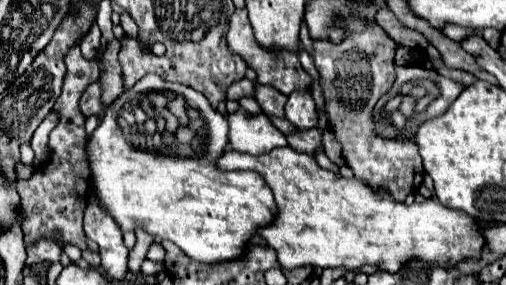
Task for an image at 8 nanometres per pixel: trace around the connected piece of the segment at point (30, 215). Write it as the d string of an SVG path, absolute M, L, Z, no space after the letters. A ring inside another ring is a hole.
M75 46L67 56L67 76L63 82L63 92L55 102L55 110L59 112L59 124L49 136L49 148L51 148L51 160L45 170L35 170L28 180L16 182L19 198L23 204L23 234L25 234L25 246L35 244L41 236L53 236L55 230L61 232L59 246L65 246L67 242L77 244L81 250L87 250L85 244L85 232L83 232L83 210L87 206L87 134L85 134L85 118L79 112L79 96L83 90L97 82L99 78L99 64L97 60L87 62L79 48Z

